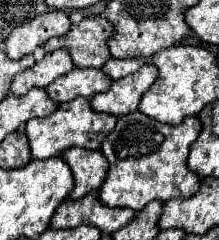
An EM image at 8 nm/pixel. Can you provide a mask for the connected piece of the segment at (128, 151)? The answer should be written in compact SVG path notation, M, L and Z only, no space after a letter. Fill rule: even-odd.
M133 111L117 117L111 133L103 139L99 151L109 161L105 183L99 189L99 201L107 207L143 209L149 201L159 199L187 199L199 189L199 177L187 169L187 155L191 143L199 137L201 123L197 117L183 119L181 125L161 125L147 115Z

